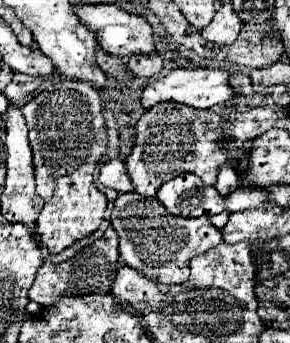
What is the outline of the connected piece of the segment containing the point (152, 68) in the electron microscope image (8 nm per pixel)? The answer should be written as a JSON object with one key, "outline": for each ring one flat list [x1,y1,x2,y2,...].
{"outline":[[152,53,152,55,140,55,140,57,130,57,128,59,128,69,134,77,146,77,152,79,160,73,160,69,164,67,164,59,160,53]]}

